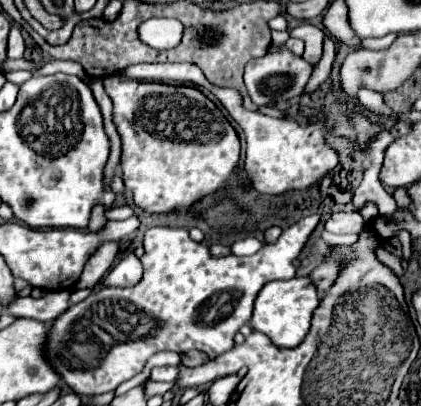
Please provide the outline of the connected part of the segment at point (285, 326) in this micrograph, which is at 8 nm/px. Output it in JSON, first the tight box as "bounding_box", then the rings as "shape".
{"bounding_box":[251,277,321,347],"shape":[[[293,277],[289,281],[271,281],[257,295],[251,325],[257,331],[265,333],[279,347],[297,347],[305,339],[311,327],[311,317],[319,301],[321,297],[317,293],[317,287],[313,285],[309,277]]]}

